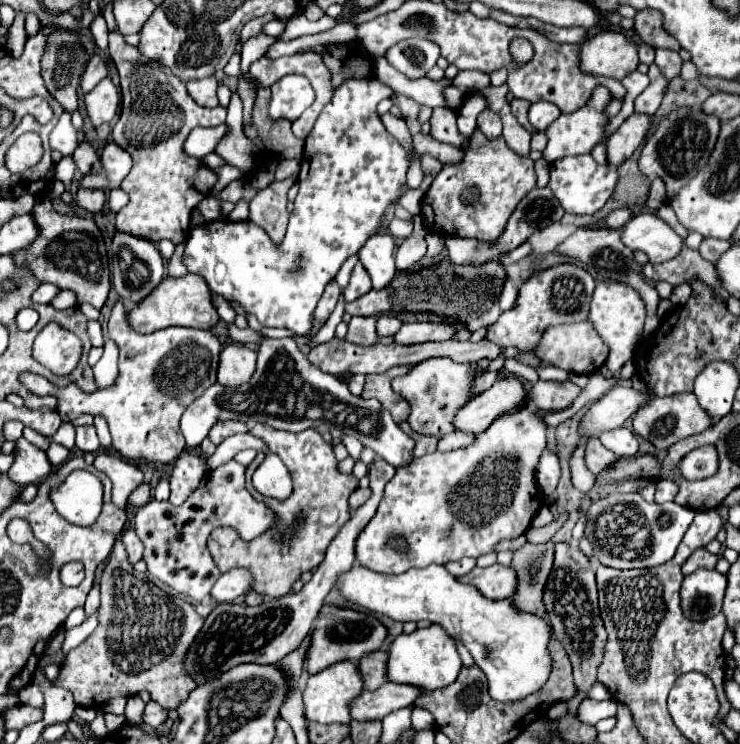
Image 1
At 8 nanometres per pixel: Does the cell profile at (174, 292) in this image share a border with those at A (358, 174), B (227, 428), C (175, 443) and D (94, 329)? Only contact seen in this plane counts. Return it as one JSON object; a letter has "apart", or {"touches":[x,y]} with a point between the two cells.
{"A":{"touches":[202,277]},"B":"apart","C":{"touches":[162,328]},"D":"apart"}

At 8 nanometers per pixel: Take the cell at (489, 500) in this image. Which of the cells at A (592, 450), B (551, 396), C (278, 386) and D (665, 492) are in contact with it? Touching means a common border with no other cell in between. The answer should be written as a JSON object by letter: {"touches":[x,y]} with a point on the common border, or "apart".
{"A":"apart","B":{"touches":[534,407]},"C":{"touches":[405,465]},"D":"apart"}

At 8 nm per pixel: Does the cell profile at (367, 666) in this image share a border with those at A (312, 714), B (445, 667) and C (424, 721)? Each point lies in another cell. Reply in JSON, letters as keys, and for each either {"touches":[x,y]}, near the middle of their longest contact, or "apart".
{"A":{"touches":[360,675]},"B":{"touches":[385,666]},"C":"apart"}

